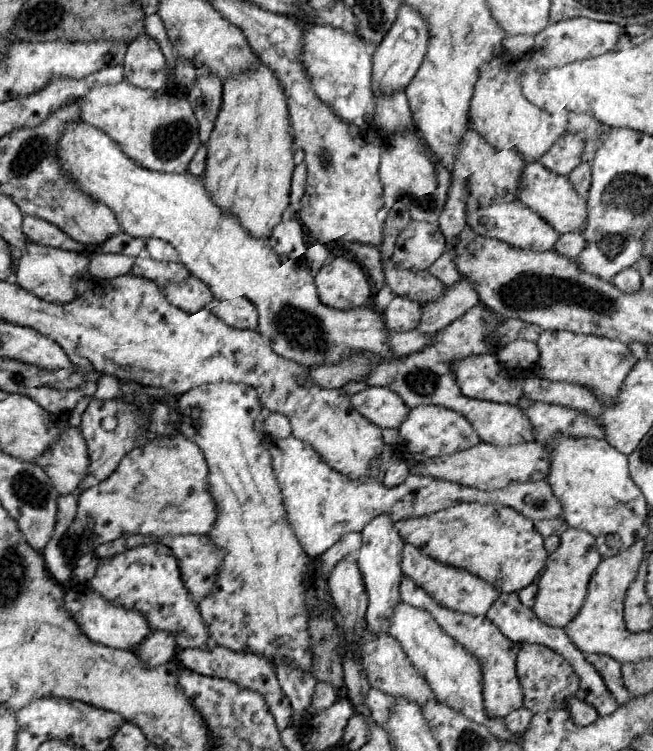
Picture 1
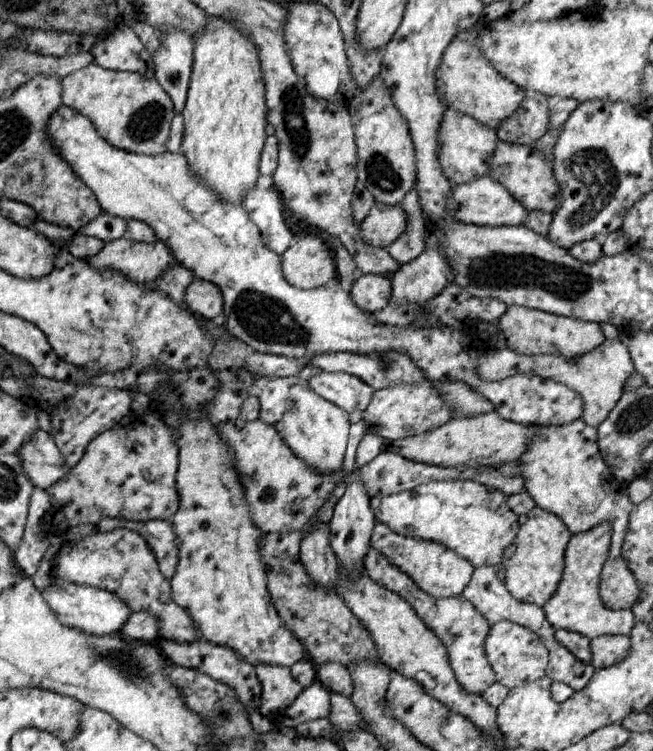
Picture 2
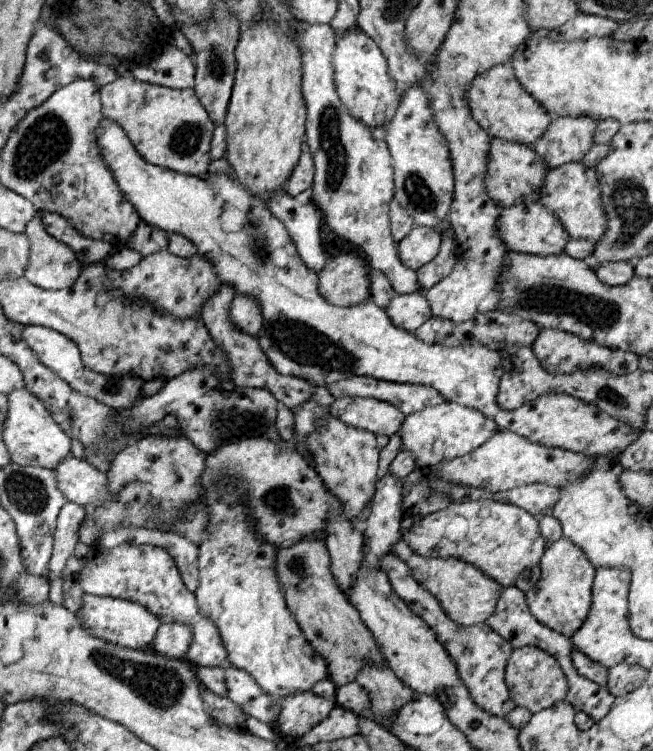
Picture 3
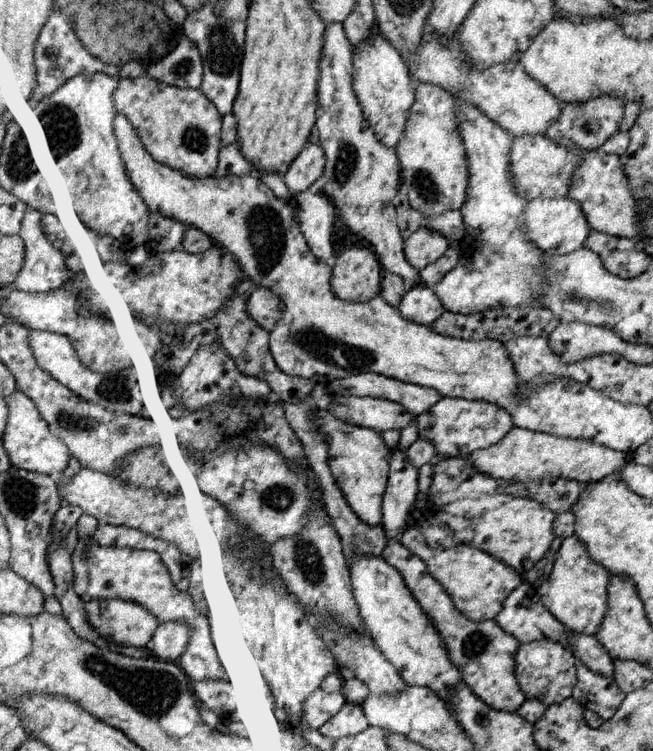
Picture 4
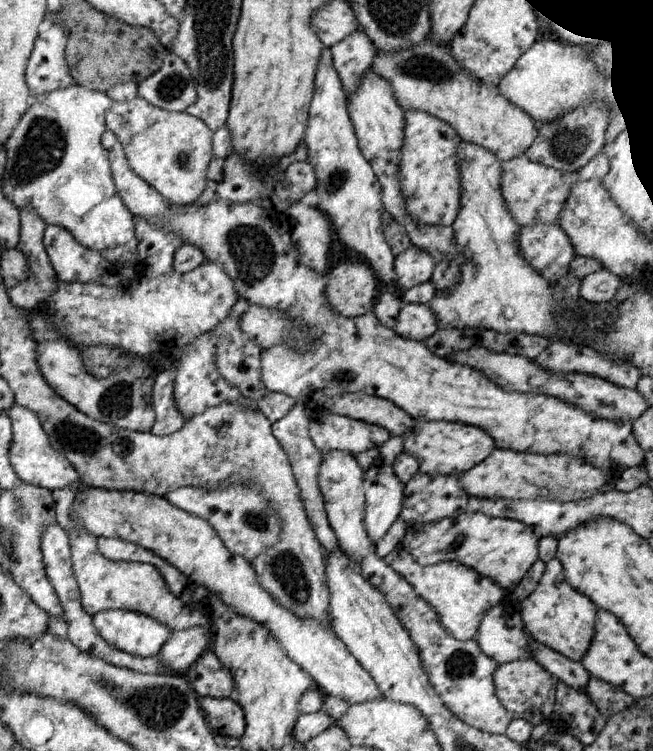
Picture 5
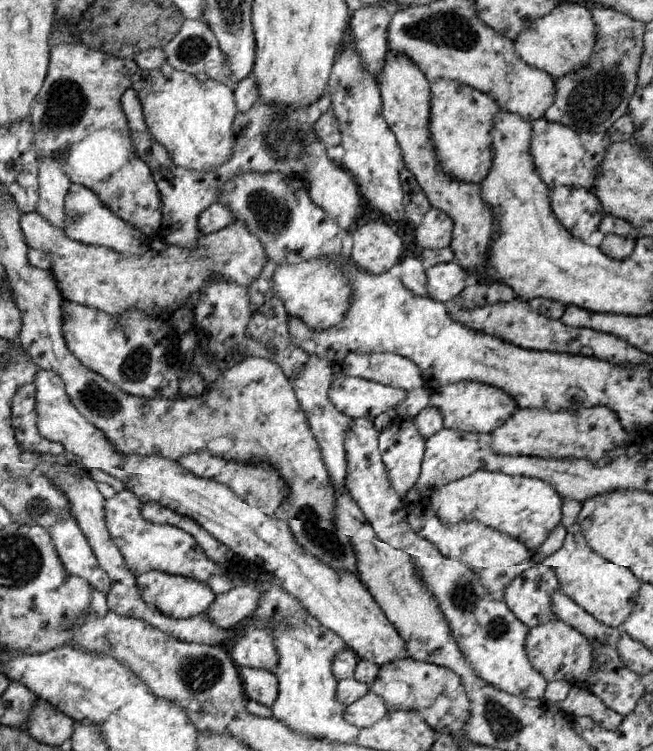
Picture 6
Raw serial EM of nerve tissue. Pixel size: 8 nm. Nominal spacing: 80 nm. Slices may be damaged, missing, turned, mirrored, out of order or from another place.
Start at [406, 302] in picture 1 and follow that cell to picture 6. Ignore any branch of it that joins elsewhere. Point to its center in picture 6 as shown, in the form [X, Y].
[445, 282]

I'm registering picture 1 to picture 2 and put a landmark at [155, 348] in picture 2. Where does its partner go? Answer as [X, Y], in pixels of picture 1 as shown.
[192, 361]

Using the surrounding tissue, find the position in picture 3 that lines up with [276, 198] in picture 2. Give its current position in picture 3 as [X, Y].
[310, 218]

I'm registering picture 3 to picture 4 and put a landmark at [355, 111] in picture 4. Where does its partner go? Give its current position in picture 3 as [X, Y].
[348, 114]

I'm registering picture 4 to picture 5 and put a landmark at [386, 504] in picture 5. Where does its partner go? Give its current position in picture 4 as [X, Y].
[405, 482]

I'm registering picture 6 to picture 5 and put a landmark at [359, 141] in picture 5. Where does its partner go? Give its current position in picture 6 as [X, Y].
[380, 104]

